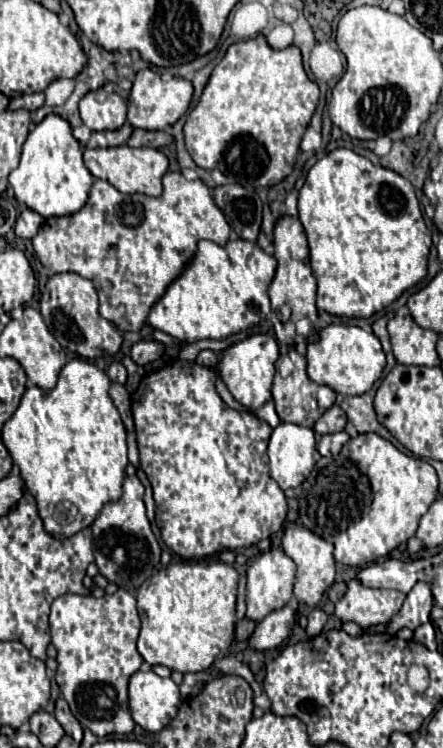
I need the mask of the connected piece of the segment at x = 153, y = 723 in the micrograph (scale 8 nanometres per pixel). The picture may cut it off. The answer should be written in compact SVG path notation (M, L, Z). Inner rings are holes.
M138 670L130 678L132 720L148 732L160 732L178 712L180 690L172 678L160 678L152 670Z

